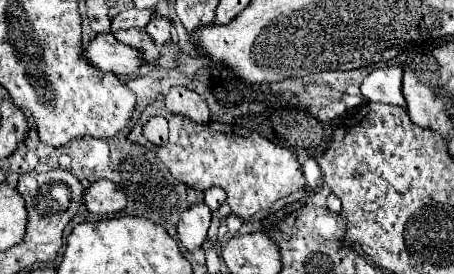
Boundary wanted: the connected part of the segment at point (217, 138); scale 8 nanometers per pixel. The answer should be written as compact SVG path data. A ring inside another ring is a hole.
M160 94L152 104L144 108L138 122L128 134L130 142L142 144L142 126L152 116L158 114L168 118L170 140L166 146L148 146L148 148L166 164L170 174L180 182L184 182L186 186L202 194L212 186L224 188L230 198L230 208L242 220L250 220L256 212L270 208L276 200L302 190L306 184L302 166L290 150L276 146L268 138L248 128L244 128L243 134L238 134L234 126L222 122L194 124L182 116L170 118L168 114L164 114L164 94Z

